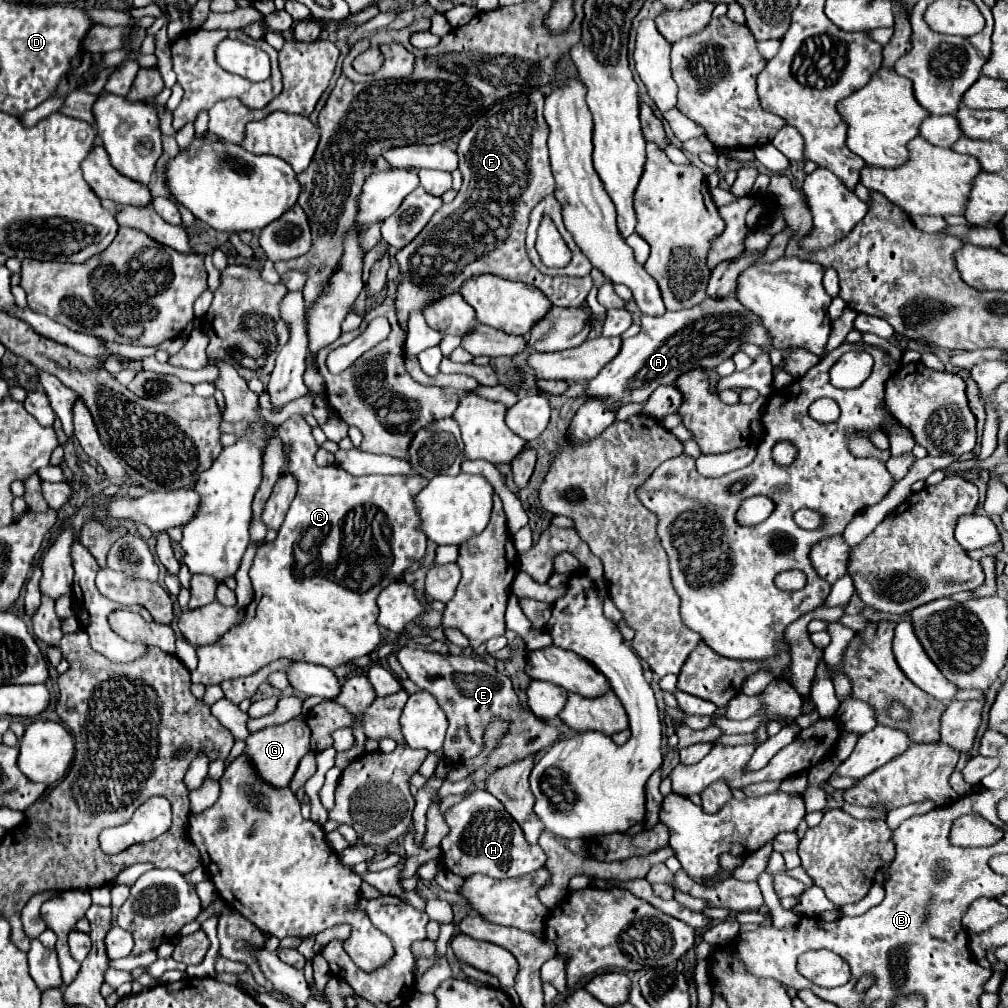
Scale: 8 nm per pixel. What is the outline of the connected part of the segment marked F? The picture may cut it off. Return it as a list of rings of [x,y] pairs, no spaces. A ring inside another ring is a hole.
[[[533,90],[527,96],[517,98],[503,98],[495,102],[477,122],[461,136],[457,144],[457,156],[459,156],[459,170],[463,174],[463,186],[457,192],[455,200],[449,204],[443,204],[435,216],[429,220],[427,228],[411,240],[411,244],[397,250],[395,258],[399,262],[399,270],[403,276],[403,282],[399,282],[397,288],[397,316],[399,324],[403,328],[403,334],[407,334],[407,320],[413,310],[421,312],[427,308],[427,304],[433,304],[435,300],[441,300],[443,296],[449,296],[449,292],[459,292],[461,284],[467,282],[467,278],[479,276],[479,274],[501,274],[507,280],[513,282],[525,282],[541,292],[555,304],[555,306],[575,306],[579,308],[583,300],[587,298],[589,290],[593,288],[591,276],[585,278],[567,278],[567,276],[545,276],[541,274],[529,260],[525,252],[525,230],[529,222],[529,212],[533,206],[543,200],[547,194],[555,190],[555,180],[549,166],[549,152],[547,152],[547,122],[543,118],[543,94],[539,90]]]

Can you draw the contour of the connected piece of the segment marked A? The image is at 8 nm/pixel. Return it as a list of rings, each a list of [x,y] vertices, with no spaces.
[[[735,294],[727,296],[727,300],[705,298],[695,308],[665,312],[661,318],[641,316],[641,332],[623,340],[615,360],[605,364],[603,370],[589,380],[585,392],[589,396],[615,400],[617,404],[645,402],[657,386],[675,382],[689,370],[717,368],[723,360],[729,360],[735,352],[739,352],[743,342],[769,348],[769,352],[775,350],[759,316],[747,312],[747,308],[735,300]]]

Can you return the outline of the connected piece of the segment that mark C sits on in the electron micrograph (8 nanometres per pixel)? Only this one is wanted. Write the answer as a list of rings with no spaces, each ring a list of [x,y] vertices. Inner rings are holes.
[[[293,416],[283,422],[279,426],[279,438],[285,444],[291,444],[289,470],[299,480],[297,496],[291,502],[291,508],[279,528],[279,536],[257,550],[249,570],[255,598],[245,610],[243,624],[231,628],[219,642],[197,648],[199,666],[191,672],[193,684],[199,682],[209,686],[221,684],[223,680],[249,676],[277,658],[293,658],[335,668],[353,658],[369,656],[381,644],[377,626],[379,608],[375,604],[379,592],[387,584],[395,582],[411,564],[419,562],[425,554],[427,536],[419,532],[415,496],[429,484],[427,478],[379,474],[357,478],[337,464],[319,468],[313,460],[317,442],[311,434],[311,426],[303,420],[303,416]]]

